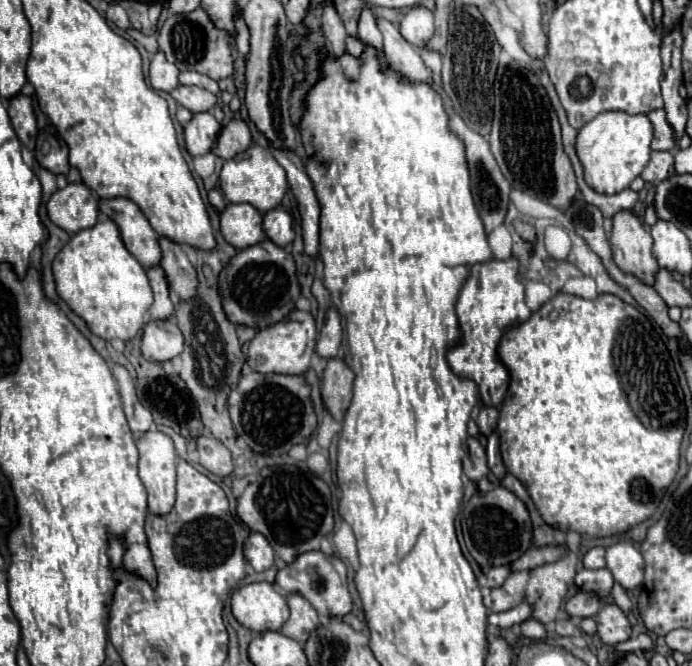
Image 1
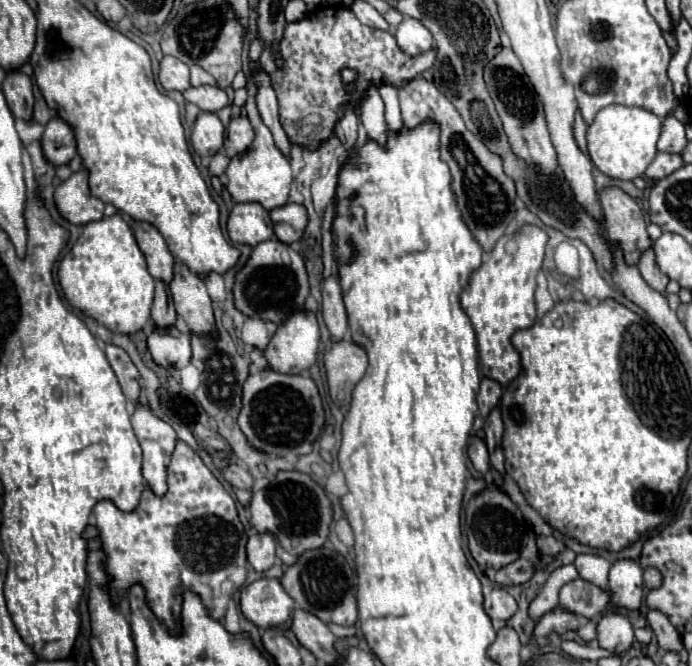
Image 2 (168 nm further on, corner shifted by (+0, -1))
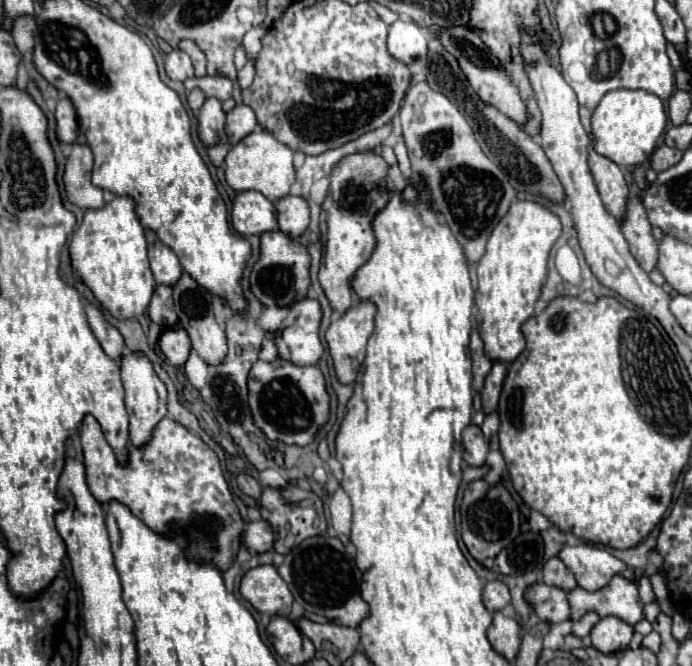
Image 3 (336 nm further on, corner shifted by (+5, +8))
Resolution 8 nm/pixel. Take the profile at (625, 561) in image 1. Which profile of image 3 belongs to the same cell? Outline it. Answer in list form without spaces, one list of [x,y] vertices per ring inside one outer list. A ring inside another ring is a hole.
[[[615,575],[607,587],[595,593],[587,593],[585,589],[575,587],[567,597],[571,603],[573,621],[589,611],[595,611],[599,617],[613,615],[631,625],[643,619],[643,601],[639,597],[639,589],[623,575]]]

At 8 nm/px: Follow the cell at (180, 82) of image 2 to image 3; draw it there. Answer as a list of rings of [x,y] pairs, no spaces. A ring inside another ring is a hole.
[[[173,49],[171,53],[165,55],[165,73],[173,81],[185,81],[193,77],[193,65],[187,53]]]

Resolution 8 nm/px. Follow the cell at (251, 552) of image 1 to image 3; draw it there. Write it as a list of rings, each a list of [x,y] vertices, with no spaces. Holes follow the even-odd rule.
[[[255,521],[255,523],[249,523],[245,527],[245,533],[243,533],[243,545],[245,549],[251,553],[251,555],[259,555],[259,553],[265,553],[273,547],[273,541],[275,541],[275,535],[273,535],[273,529],[267,521]]]

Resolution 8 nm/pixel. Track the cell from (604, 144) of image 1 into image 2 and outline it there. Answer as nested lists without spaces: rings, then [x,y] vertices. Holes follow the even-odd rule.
[[[612,104],[598,112],[596,120],[588,126],[588,154],[594,162],[594,166],[604,172],[610,178],[620,180],[634,180],[638,176],[644,176],[646,168],[656,156],[656,142],[662,132],[662,120],[644,110],[644,108],[632,108],[632,106],[620,106]]]

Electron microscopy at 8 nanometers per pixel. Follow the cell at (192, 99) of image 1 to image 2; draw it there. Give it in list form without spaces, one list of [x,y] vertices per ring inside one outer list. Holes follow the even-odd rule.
[[[218,86],[188,88],[184,92],[184,98],[206,112],[218,112],[220,108],[224,108],[228,104],[228,94]]]

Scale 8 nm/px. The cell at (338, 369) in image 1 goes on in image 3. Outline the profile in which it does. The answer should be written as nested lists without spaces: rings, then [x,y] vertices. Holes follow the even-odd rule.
[[[361,301],[355,307],[351,307],[347,313],[343,313],[339,319],[335,319],[325,333],[327,347],[329,347],[329,353],[331,353],[331,359],[333,359],[333,367],[335,367],[335,375],[339,379],[339,383],[343,383],[343,385],[355,383],[355,377],[357,377],[361,363],[365,359],[367,339],[371,337],[373,327],[375,327],[373,315],[375,315],[375,305],[369,303],[369,301]]]

